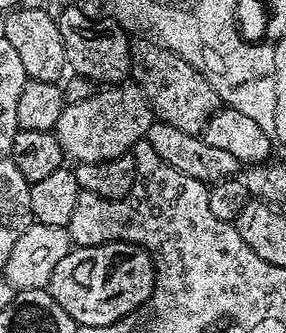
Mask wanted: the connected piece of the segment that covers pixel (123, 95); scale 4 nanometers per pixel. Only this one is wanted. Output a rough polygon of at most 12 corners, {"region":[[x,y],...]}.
{"region":[[125,81],[69,102],[54,128],[73,164],[127,155],[154,122]]}

